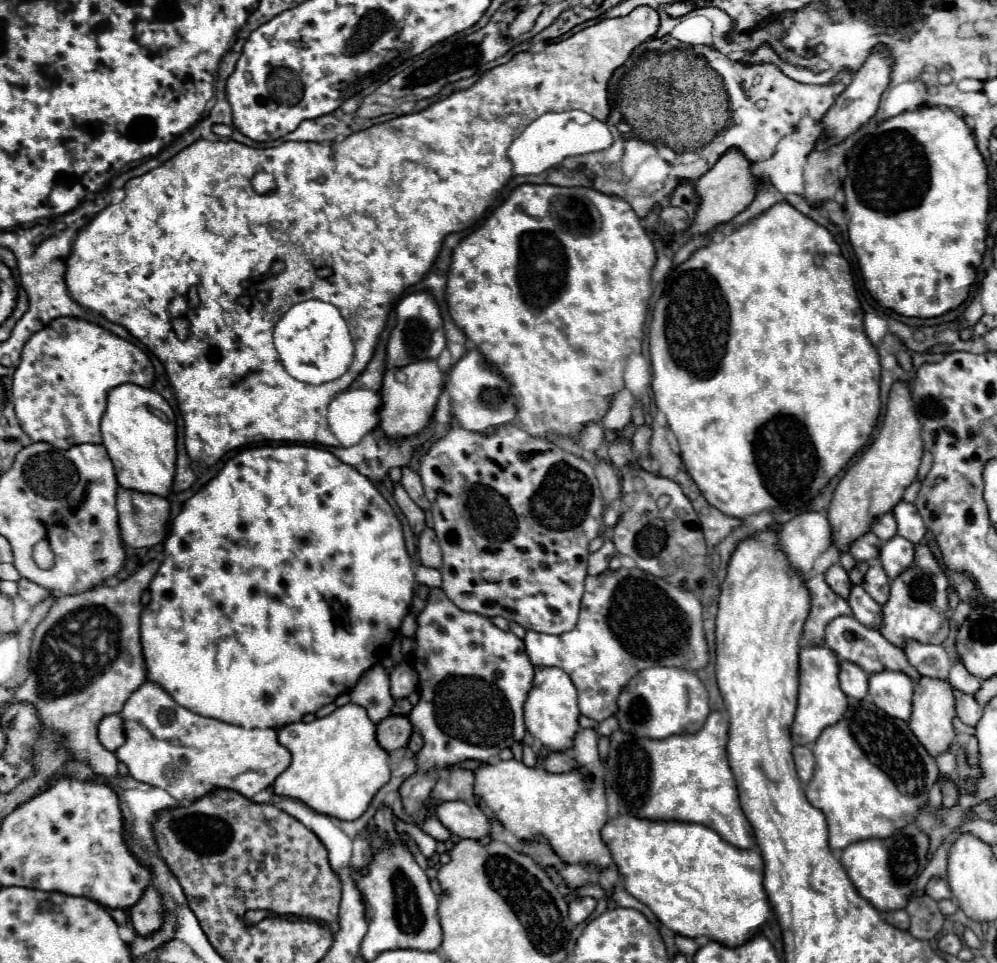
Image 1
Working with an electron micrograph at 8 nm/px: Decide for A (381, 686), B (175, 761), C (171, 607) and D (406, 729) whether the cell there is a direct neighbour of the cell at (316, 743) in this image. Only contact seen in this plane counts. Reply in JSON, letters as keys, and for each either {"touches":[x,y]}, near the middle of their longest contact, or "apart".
{"A":{"touches":[365,710]},"B":{"touches":[289,752]},"C":{"touches":[291,722]},"D":{"touches":[377,739]}}

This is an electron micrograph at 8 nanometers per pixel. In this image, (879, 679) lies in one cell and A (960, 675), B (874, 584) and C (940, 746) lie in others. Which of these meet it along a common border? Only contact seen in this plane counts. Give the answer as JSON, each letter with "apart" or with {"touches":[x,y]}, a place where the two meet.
{"A":"apart","B":"apart","C":{"touches":[911,703]}}

